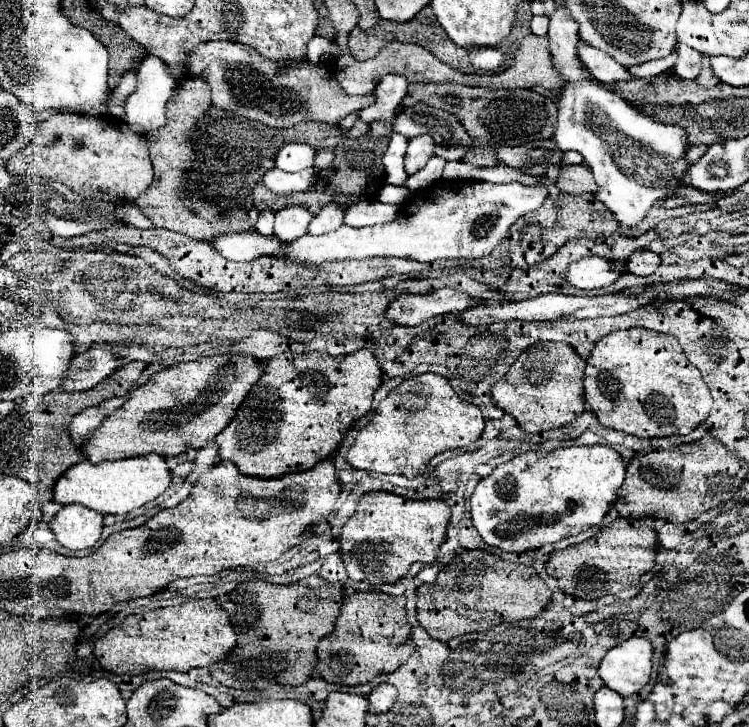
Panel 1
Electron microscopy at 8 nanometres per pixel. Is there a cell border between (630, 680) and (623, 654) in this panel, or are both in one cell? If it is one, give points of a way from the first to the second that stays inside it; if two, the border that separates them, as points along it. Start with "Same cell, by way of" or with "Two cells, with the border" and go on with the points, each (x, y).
Same cell, by way of (630, 667)

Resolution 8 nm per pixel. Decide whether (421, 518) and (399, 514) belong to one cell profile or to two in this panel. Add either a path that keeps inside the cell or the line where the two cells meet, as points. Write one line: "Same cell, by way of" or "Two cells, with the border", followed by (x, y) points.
Same cell, by way of (410, 516)

